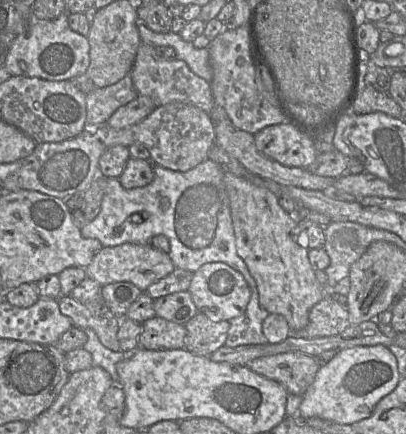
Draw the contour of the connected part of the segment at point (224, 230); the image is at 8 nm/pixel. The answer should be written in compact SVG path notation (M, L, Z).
M206 159L186 172L174 171L157 164L153 164L153 171L154 179L150 184L133 189L125 189L117 178L105 178L105 193L101 210L95 219L88 222L80 230L82 236L99 240L103 247L113 247L124 243L150 244L150 240L154 236L165 235L169 240L169 256L175 268L195 273L206 263L226 263L243 275L251 289L251 296L245 312L241 316L228 321L229 330L225 345L237 347L241 345L267 344L267 338L262 331L262 323L269 315L269 312L261 307L255 279L236 250L229 198L223 182L225 170L221 165Z

